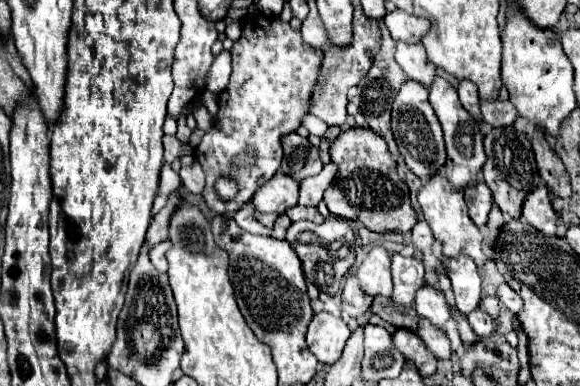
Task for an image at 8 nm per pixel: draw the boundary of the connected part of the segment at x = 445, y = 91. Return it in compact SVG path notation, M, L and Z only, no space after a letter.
M435 78L435 82L429 88L429 102L431 102L431 106L441 122L443 134L445 134L445 146L447 146L445 176L451 182L453 190L463 190L465 186L471 186L479 178L479 172L485 164L483 134L479 130L479 124L461 106L461 102L457 98L457 90L445 78Z

